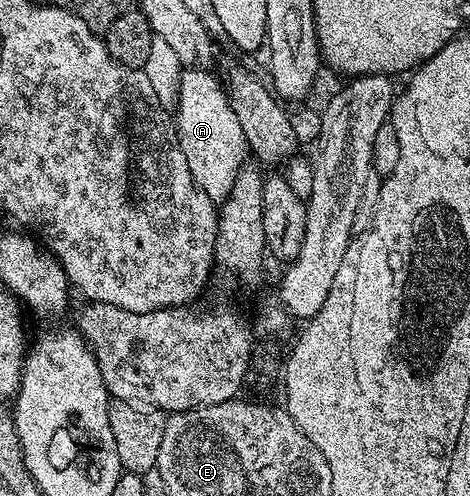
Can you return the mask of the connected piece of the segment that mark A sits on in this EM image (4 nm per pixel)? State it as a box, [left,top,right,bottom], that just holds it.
[176,68,248,204]

